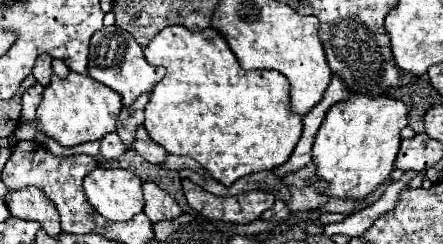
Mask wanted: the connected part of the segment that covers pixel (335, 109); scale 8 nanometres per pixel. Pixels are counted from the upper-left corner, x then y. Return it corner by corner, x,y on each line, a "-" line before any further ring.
350,95
346,101
340,101
336,105
332,105
332,109
328,109
324,123
318,129
318,135
314,139
314,147
312,147
312,159
316,163
316,175
324,181
328,181
328,187
324,189
326,195
330,197
354,197
354,199
362,199
366,195
370,195
382,181
386,181
394,169
394,159
398,155
398,147
400,147
400,131
408,125
408,105
402,99
396,99
392,95

